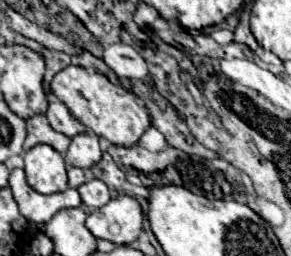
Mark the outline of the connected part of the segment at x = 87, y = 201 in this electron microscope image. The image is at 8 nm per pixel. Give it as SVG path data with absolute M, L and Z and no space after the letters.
M92 180L88 184L82 184L78 188L78 194L82 198L82 204L88 208L102 208L110 200L110 190L102 180Z

